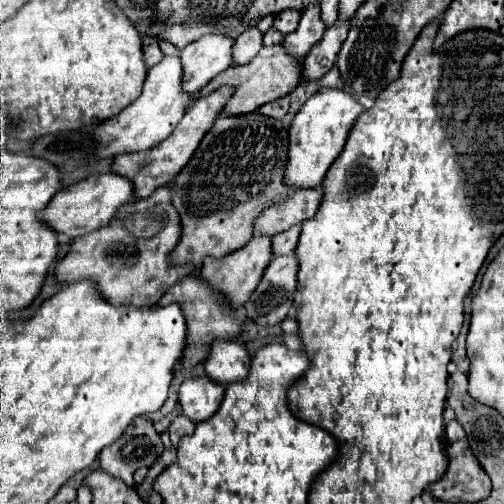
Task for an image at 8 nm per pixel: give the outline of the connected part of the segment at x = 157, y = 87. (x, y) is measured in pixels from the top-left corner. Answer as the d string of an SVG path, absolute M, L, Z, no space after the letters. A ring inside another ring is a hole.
M164 56L164 60L160 64L156 64L154 68L148 70L142 94L130 106L126 106L118 116L102 122L94 130L94 134L92 134L92 138L96 142L94 158L96 160L114 158L118 154L154 148L156 144L160 144L164 138L168 138L172 134L172 130L176 128L176 124L180 122L180 118L184 116L184 112L188 108L188 98L190 96L182 90L180 58Z

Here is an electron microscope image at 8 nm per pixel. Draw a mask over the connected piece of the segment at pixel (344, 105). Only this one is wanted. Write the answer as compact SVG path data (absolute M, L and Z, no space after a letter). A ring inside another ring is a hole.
M324 88L316 92L296 114L288 130L288 166L284 172L284 182L290 188L316 188L322 184L330 164L342 152L346 138L362 114L362 104L348 92L338 88Z

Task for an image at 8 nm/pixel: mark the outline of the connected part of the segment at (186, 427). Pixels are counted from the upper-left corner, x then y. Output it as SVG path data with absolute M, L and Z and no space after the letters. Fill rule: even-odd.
M180 414L180 416L176 416L174 420L172 420L172 424L170 424L170 428L168 428L168 432L170 432L170 440L172 440L172 444L176 446L178 444L178 440L182 438L182 436L186 436L186 434L192 434L194 432L194 422L192 420L188 420L184 414Z

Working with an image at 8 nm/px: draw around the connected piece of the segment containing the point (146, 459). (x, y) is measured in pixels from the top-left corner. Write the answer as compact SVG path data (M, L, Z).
M136 418L112 446L102 450L100 466L108 474L122 478L128 486L134 486L132 474L138 468L156 462L162 450L162 440L152 422L146 418Z

